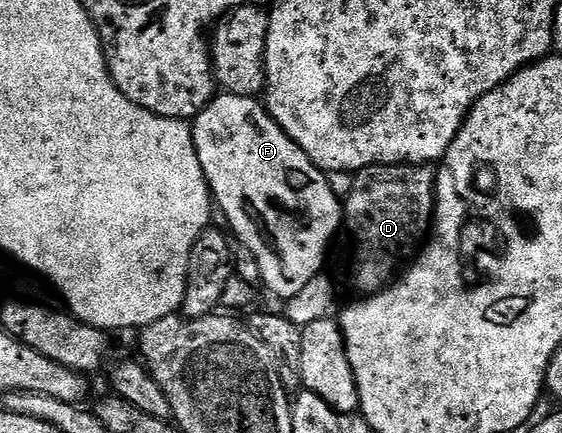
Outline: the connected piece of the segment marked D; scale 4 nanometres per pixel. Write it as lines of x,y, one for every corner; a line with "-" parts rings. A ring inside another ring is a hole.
371,165
354,174
355,186
345,199
343,221
345,233
347,229
351,236
347,265
351,268
351,285
359,292
356,294
370,295
384,288
408,260
406,249
414,250
428,236
435,216
435,174
430,165

